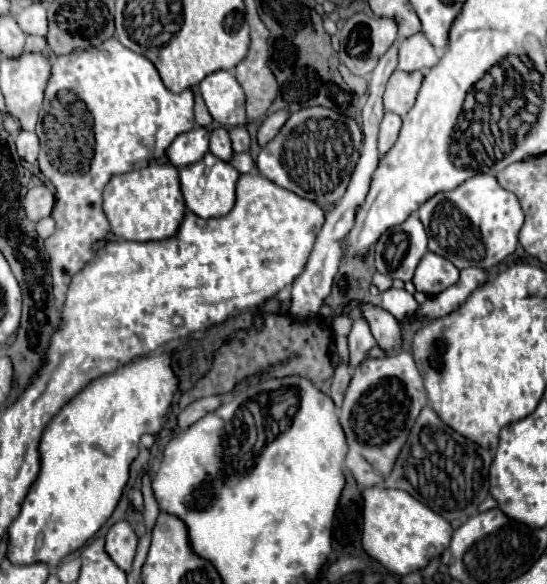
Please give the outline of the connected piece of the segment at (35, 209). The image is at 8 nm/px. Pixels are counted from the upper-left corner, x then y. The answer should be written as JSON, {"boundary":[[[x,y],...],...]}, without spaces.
{"boundary":[[[37,185],[37,187],[29,189],[29,193],[25,195],[25,201],[23,201],[23,209],[31,221],[49,217],[51,209],[53,209],[53,193],[45,185]]]}

